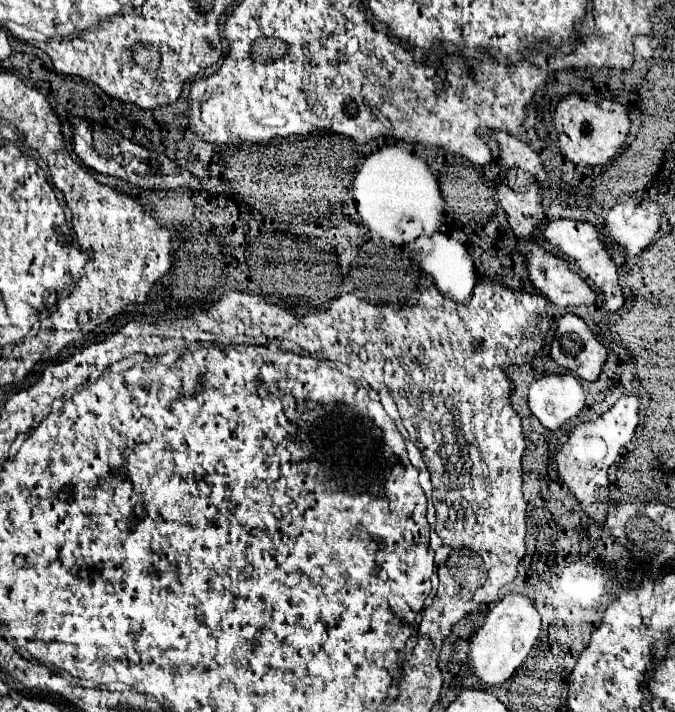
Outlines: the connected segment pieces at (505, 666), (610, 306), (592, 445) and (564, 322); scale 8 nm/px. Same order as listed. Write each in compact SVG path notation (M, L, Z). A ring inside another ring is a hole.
M506 595L496 603L496 607L488 613L484 625L478 629L470 643L468 653L468 669L474 673L486 687L498 687L512 677L516 667L528 655L528 649L536 643L540 633L540 613L528 597L522 595Z
M556 219L556 221L546 223L544 229L540 227L538 237L544 239L544 241L548 241L556 251L560 251L564 257L572 259L578 265L580 273L586 275L592 281L594 289L600 293L604 309L618 311L618 309L624 307L626 295L618 287L618 271L616 271L614 261L608 255L610 245L606 245L600 239L600 233L598 233L598 229L594 225L590 225L590 223L578 223L578 221L572 221L572 219Z
M630 393L618 399L618 403L604 415L600 415L594 421L578 425L568 441L562 445L562 449L556 453L556 473L562 479L562 483L570 489L570 493L578 499L582 511L596 515L598 501L610 499L610 487L608 487L608 469L618 459L620 449L626 447L626 443L634 437L634 431L638 427L638 395Z
M572 313L558 319L550 355L560 367L586 381L596 381L606 361L606 349L586 323Z

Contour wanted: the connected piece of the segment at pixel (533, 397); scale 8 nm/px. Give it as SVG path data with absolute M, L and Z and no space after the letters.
M546 375L530 385L530 411L546 429L560 429L584 407L580 381L566 375Z

